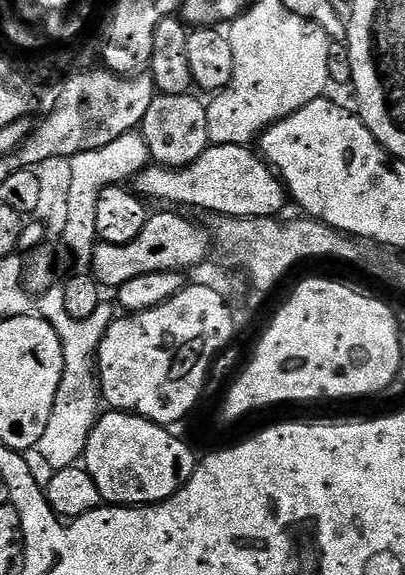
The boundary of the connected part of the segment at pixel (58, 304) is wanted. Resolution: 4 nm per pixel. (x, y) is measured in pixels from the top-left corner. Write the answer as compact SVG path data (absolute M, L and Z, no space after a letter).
M54 286L38 297L38 315L48 320L57 330L57 338L61 338L63 351L63 377L57 390L57 398L53 402L53 414L49 418L49 426L45 426L45 434L41 434L41 442L37 455L48 464L51 472L60 472L66 468L74 468L82 461L83 452L87 449L89 434L101 415L101 393L97 379L97 353L103 335L107 332L106 319L92 318L75 320L65 310L65 294L62 287Z

